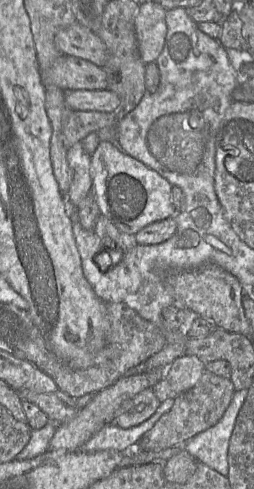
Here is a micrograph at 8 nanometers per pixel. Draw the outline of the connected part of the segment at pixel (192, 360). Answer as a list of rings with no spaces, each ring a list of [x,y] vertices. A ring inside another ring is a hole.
[[[183,355],[165,370],[165,379],[177,394],[193,388],[205,371],[205,364],[196,356]]]

